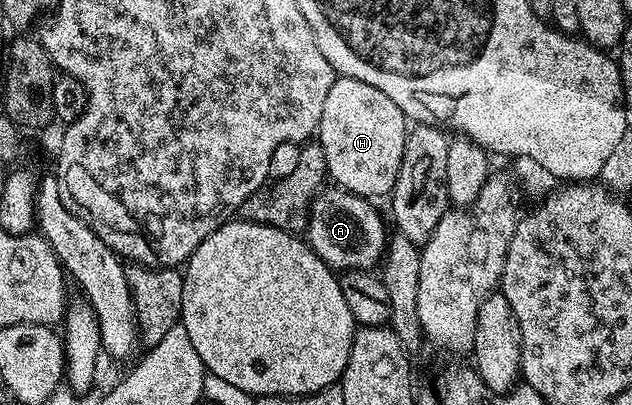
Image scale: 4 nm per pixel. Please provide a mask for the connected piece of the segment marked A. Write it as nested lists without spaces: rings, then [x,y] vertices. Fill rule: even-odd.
[[[339,188],[321,189],[312,202],[312,208],[308,212],[308,228],[306,241],[312,247],[312,251],[322,261],[331,266],[333,271],[343,272],[345,270],[372,270],[381,265],[384,251],[388,245],[390,231],[384,227],[384,218],[375,210],[373,203],[367,198],[352,194],[348,190]]]

